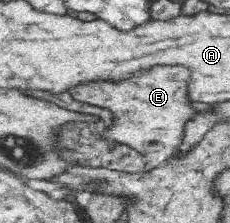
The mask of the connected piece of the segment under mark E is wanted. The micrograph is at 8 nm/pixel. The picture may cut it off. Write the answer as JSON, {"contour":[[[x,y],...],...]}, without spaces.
{"contour":[[[155,67],[121,83],[99,83],[71,89],[71,95],[77,101],[111,109],[115,119],[106,131],[107,138],[143,154],[146,157],[144,171],[153,171],[180,151],[187,133],[185,123],[193,123],[199,117],[199,111],[193,109],[187,87],[189,79],[185,79],[183,67]]]}

